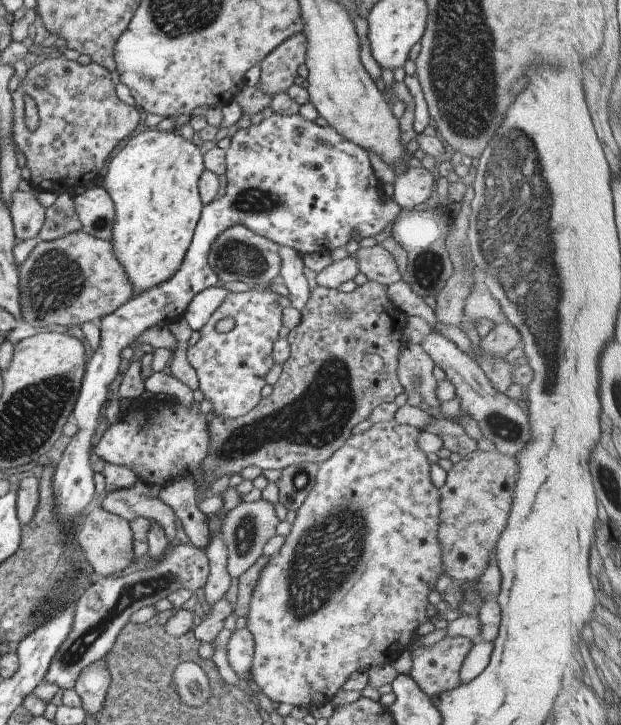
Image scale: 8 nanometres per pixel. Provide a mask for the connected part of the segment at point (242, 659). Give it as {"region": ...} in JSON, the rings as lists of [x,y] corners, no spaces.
{"region":[[[246,627],[231,631],[231,636],[227,640],[225,652],[227,653],[227,664],[238,676],[246,676],[249,673],[252,654],[253,636]]]}

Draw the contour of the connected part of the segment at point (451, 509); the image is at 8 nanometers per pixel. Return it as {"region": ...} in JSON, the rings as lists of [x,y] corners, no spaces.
{"region":[[[497,450],[470,452],[446,472],[443,485],[437,488],[439,524],[435,536],[441,550],[443,572],[452,580],[478,580],[485,572],[487,562],[495,559],[495,544],[505,528],[515,478],[517,460]]]}

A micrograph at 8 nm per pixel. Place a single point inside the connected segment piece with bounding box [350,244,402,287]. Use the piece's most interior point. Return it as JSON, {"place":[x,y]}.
{"place":[374,262]}

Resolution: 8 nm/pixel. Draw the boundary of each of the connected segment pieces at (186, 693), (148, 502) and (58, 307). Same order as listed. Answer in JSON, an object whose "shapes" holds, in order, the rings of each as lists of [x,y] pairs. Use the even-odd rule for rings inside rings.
{"shapes":[[[[192,661],[179,663],[173,670],[170,686],[187,706],[201,706],[210,696],[209,683],[203,670]]],[[[136,480],[129,488],[119,488],[109,492],[101,500],[101,508],[131,522],[135,518],[148,518],[161,525],[167,542],[174,539],[174,520],[176,516],[169,505],[165,505],[157,496],[151,496],[151,487]]],[[[81,230],[37,243],[18,266],[17,276],[21,306],[18,323],[32,327],[94,323],[101,316],[125,308],[133,296],[133,286],[115,258],[111,243]]]]}

